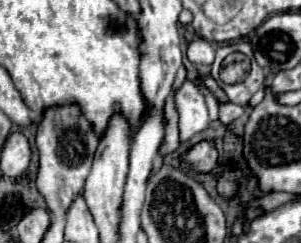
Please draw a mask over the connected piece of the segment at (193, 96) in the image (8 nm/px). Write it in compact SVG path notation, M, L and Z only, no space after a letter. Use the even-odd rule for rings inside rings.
M189 80L177 92L175 104L177 104L179 118L181 118L179 120L179 136L183 142L191 140L195 134L211 128L205 98L199 94L199 90Z

